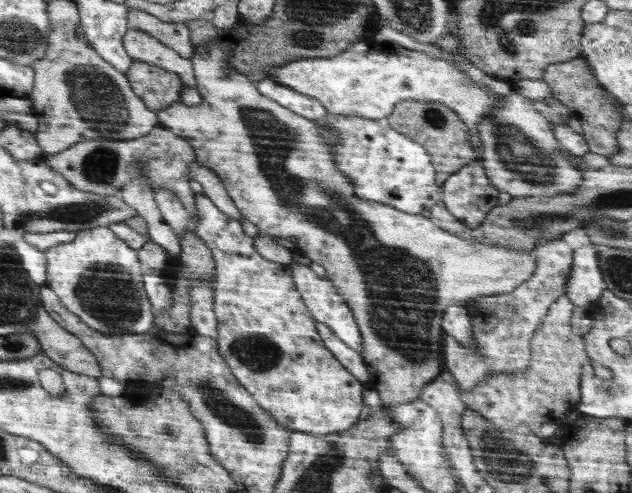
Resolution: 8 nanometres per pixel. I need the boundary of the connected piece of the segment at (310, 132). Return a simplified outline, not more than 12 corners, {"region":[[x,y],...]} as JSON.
{"region":[[219,42],[156,111],[259,229],[325,268],[385,406],[444,371],[444,312],[533,253],[361,198],[324,124]]}

